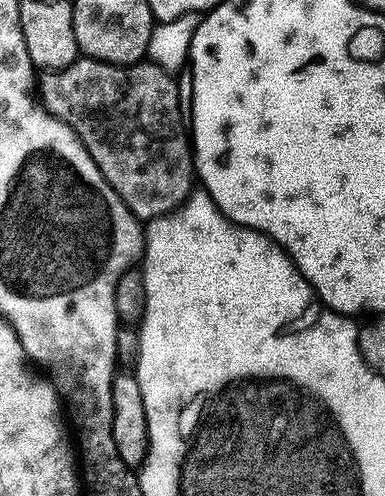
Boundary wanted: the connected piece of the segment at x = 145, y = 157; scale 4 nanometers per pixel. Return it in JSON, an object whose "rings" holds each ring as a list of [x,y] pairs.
{"rings":[[[77,58],[70,66],[49,71],[45,75],[48,77],[38,84],[44,91],[43,107],[76,131],[106,182],[110,182],[118,198],[126,202],[141,222],[154,220],[179,207],[194,188],[194,153],[186,127],[186,112],[180,109],[180,88],[168,72],[171,71],[167,67],[151,62],[123,65]]]}

